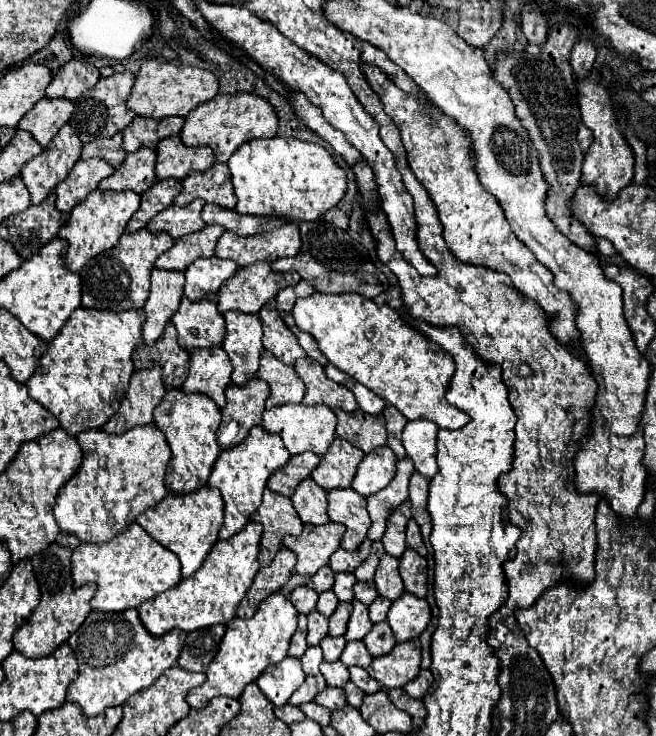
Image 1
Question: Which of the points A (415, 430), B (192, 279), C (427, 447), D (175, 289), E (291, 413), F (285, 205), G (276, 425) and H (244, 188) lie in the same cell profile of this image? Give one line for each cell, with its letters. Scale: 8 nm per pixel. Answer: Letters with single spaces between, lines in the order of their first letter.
A C
B
D
E G
F H

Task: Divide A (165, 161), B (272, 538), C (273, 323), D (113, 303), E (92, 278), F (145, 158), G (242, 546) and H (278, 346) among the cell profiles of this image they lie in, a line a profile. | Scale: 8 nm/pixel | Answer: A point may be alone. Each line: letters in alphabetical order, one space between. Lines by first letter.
A
B
C H
D E
F
G

